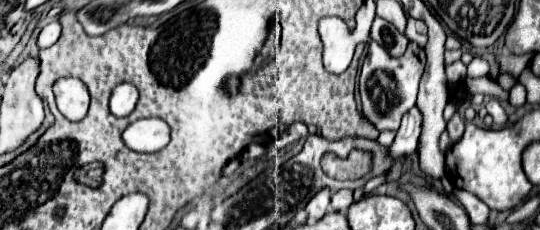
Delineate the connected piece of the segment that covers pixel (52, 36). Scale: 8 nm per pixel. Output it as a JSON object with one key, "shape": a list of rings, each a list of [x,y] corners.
{"shape":[[[58,22],[46,24],[46,26],[40,30],[40,36],[38,36],[38,48],[42,50],[42,48],[52,46],[52,44],[58,40],[58,36],[60,36],[60,26],[58,26]]]}

